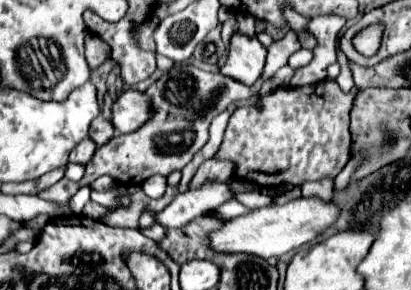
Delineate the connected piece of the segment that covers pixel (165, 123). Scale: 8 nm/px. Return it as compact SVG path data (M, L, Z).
M292 29L282 37L282 47L276 47L276 41L274 41L268 47L264 75L260 83L256 83L256 87L244 87L242 83L236 83L220 73L208 73L190 63L172 67L168 73L164 73L160 79L156 79L148 87L146 93L152 97L152 119L144 127L140 127L140 131L134 131L128 135L116 135L106 145L98 147L96 155L86 165L86 175L82 181L74 183L74 181L62 179L50 189L40 191L38 197L50 199L56 203L68 203L82 185L90 185L102 175L110 175L122 185L130 185L130 183L142 183L144 179L152 175L170 175L174 171L182 171L208 141L210 121L236 99L250 99L252 91L260 91L262 81L274 75L282 65L286 65L288 57L298 49L300 49L300 43Z

